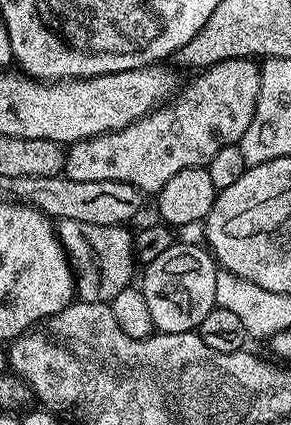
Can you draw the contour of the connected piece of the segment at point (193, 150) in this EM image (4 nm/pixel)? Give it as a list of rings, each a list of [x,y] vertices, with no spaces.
[[[249,57],[229,59],[196,72],[192,77],[195,78],[188,85],[186,82],[170,101],[129,123],[129,127],[75,142],[66,150],[67,162],[63,165],[65,176],[74,181],[120,181],[137,187],[144,195],[155,195],[161,187],[165,187],[165,183],[169,183],[169,179],[173,179],[173,175],[177,175],[177,171],[206,167],[221,147],[236,144],[245,135],[249,123],[253,123],[261,91],[260,62]]]

